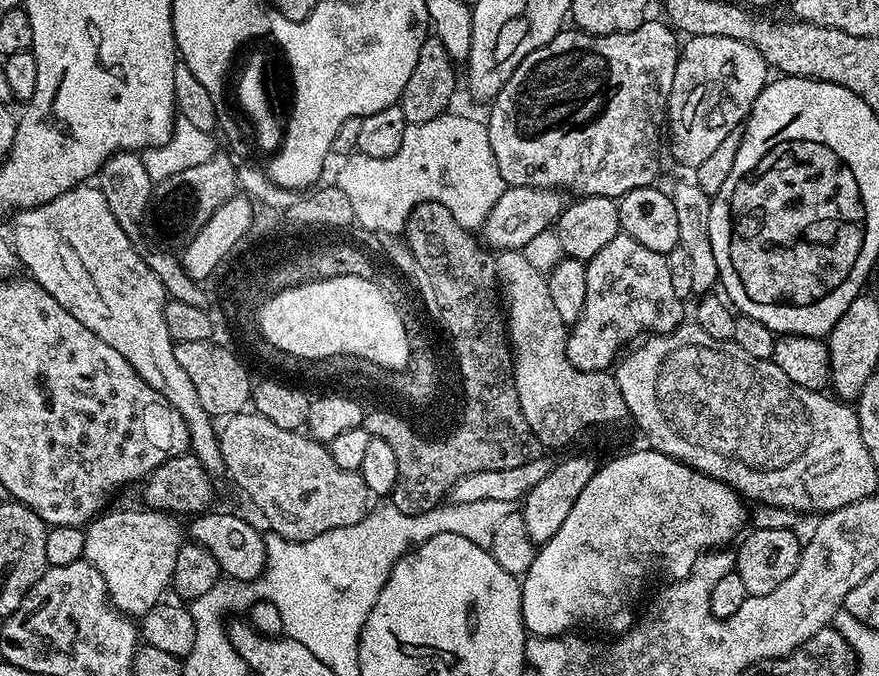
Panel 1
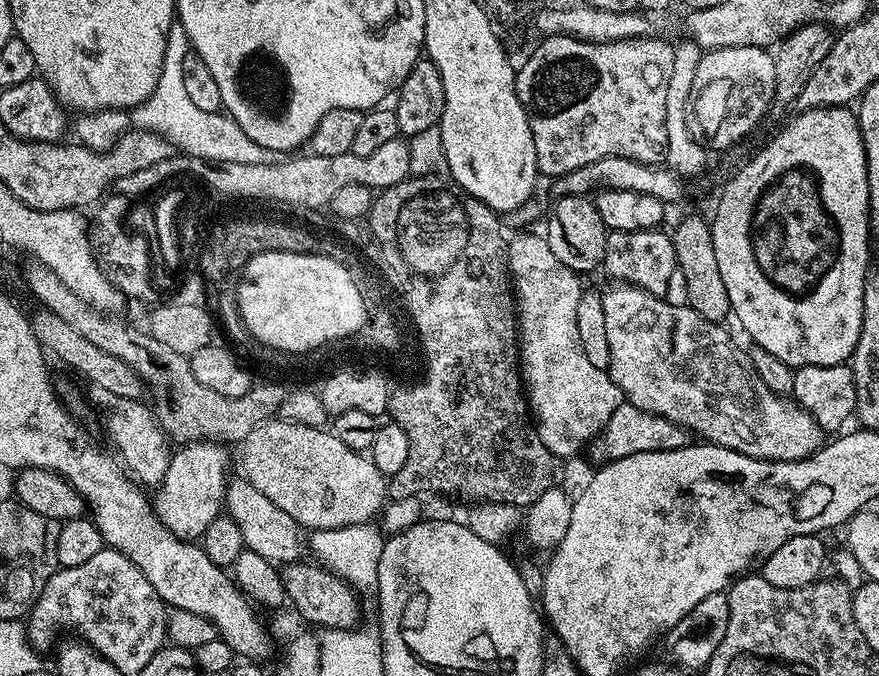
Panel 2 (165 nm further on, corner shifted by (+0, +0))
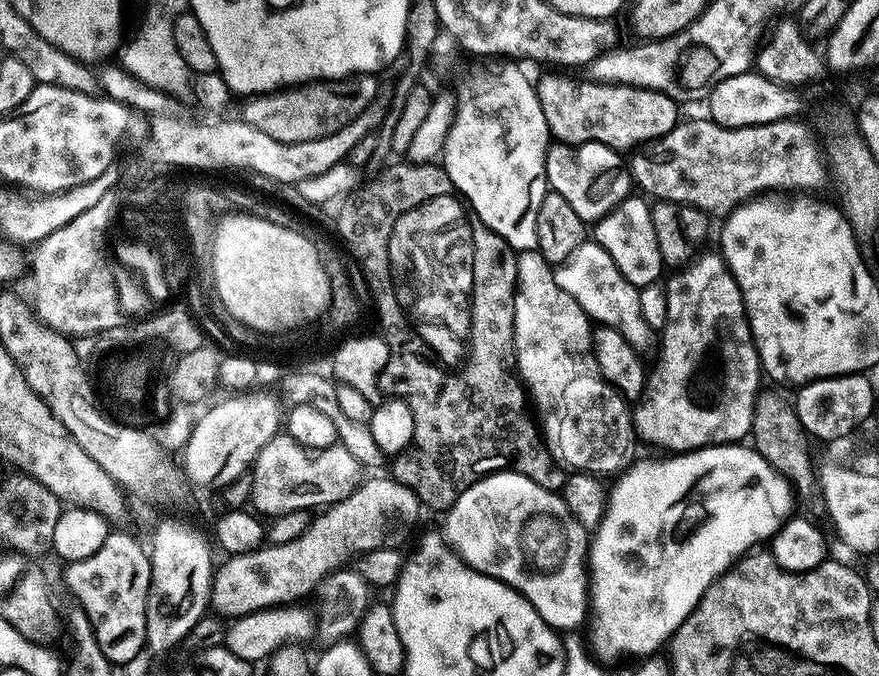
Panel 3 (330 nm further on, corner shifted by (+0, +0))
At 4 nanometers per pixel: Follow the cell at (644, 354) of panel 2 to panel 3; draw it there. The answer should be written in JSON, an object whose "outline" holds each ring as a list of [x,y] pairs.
{"outline":[[[586,242],[574,250],[568,261],[555,269],[556,281],[578,306],[582,306],[584,313],[597,325],[613,328],[630,342],[630,346],[637,350],[645,350],[652,344],[654,329],[648,325],[642,314],[640,305],[640,289],[635,288],[618,270],[614,264],[614,258],[602,250],[595,242]]]}

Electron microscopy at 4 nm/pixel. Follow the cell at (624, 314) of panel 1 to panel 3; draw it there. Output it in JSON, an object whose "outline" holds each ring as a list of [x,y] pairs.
{"outline":[[[643,195],[626,197],[613,212],[595,221],[594,242],[602,246],[602,250],[606,250],[610,258],[614,258],[618,270],[622,270],[622,274],[635,288],[641,289],[648,284],[657,283],[661,279],[660,271],[665,271],[666,265],[654,228],[652,204]]]}

